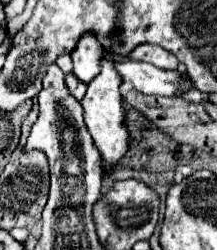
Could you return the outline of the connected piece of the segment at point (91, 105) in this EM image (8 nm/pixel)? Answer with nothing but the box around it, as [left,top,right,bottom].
[82,49,128,169]

